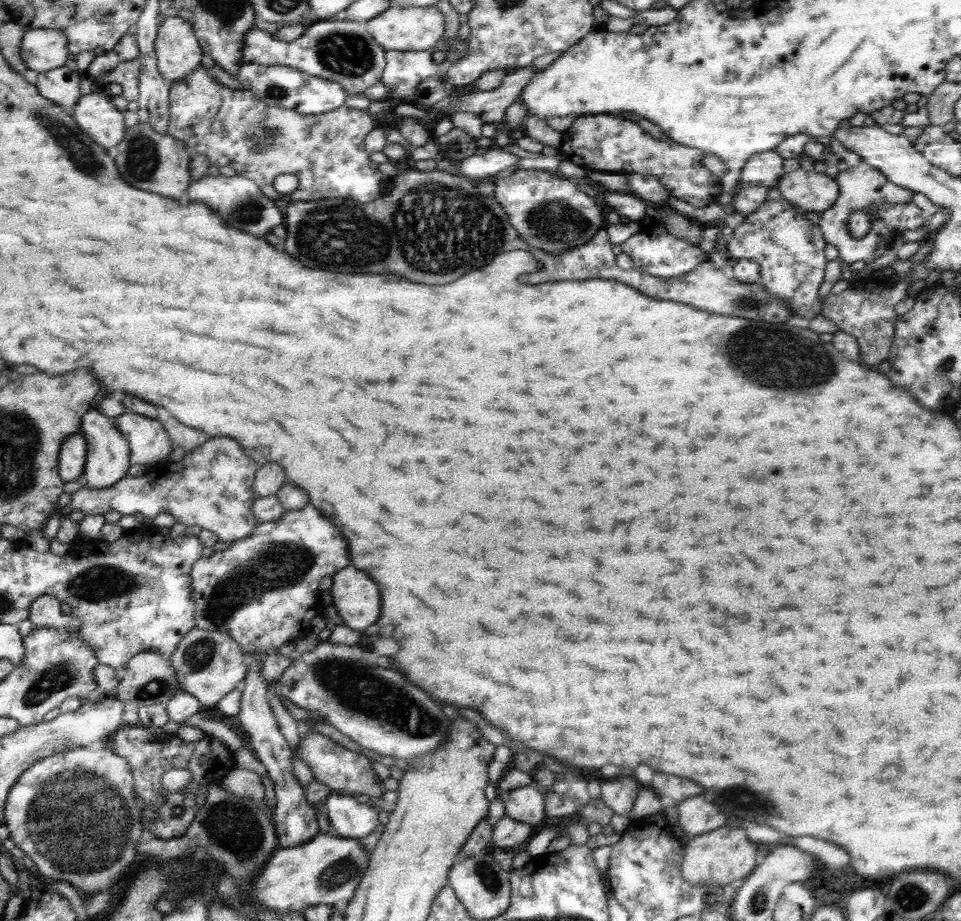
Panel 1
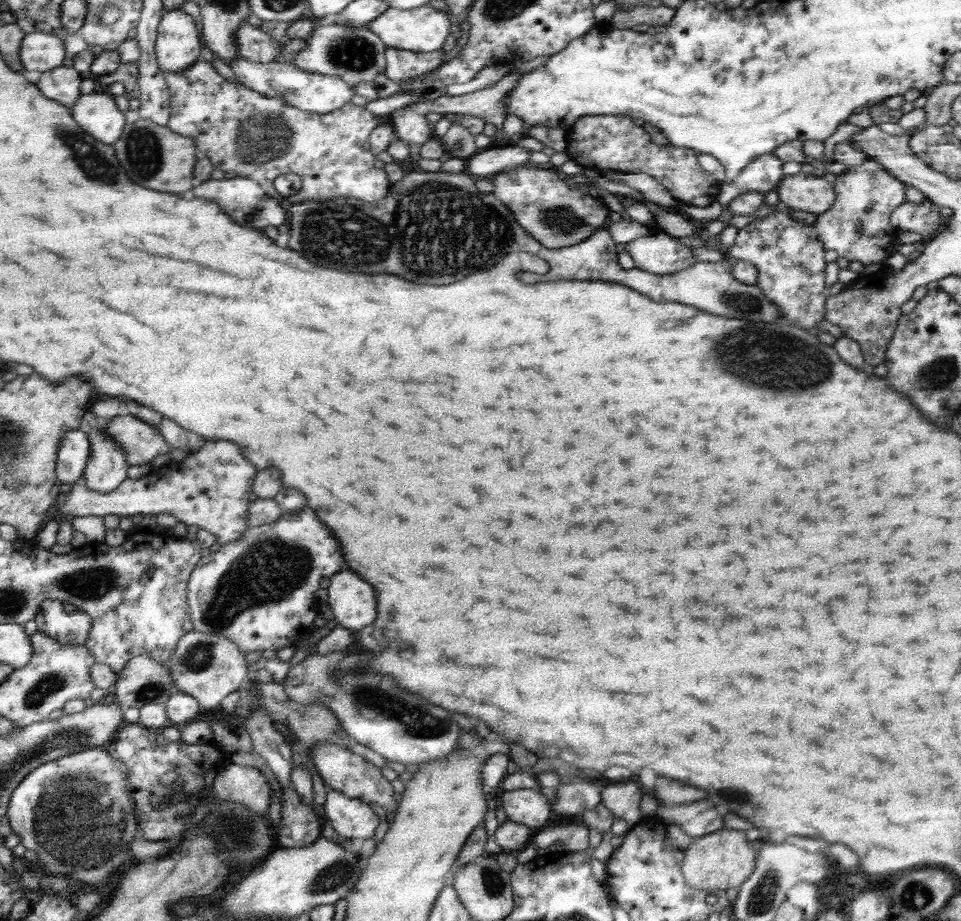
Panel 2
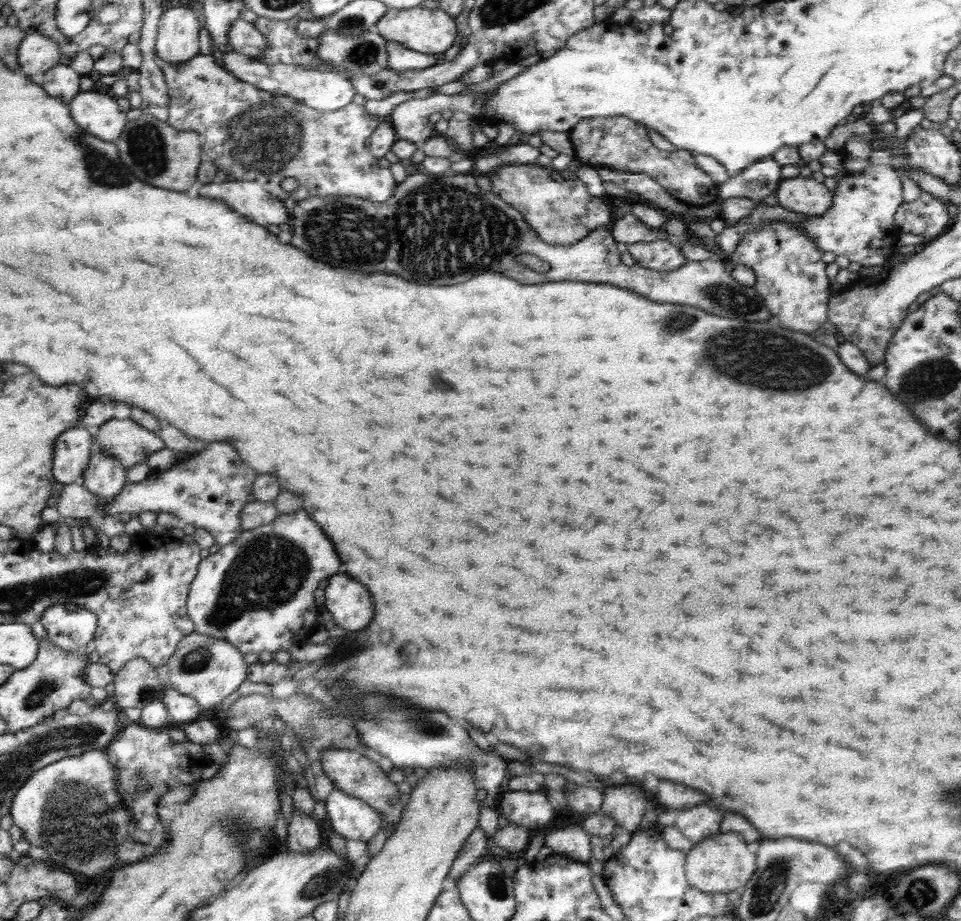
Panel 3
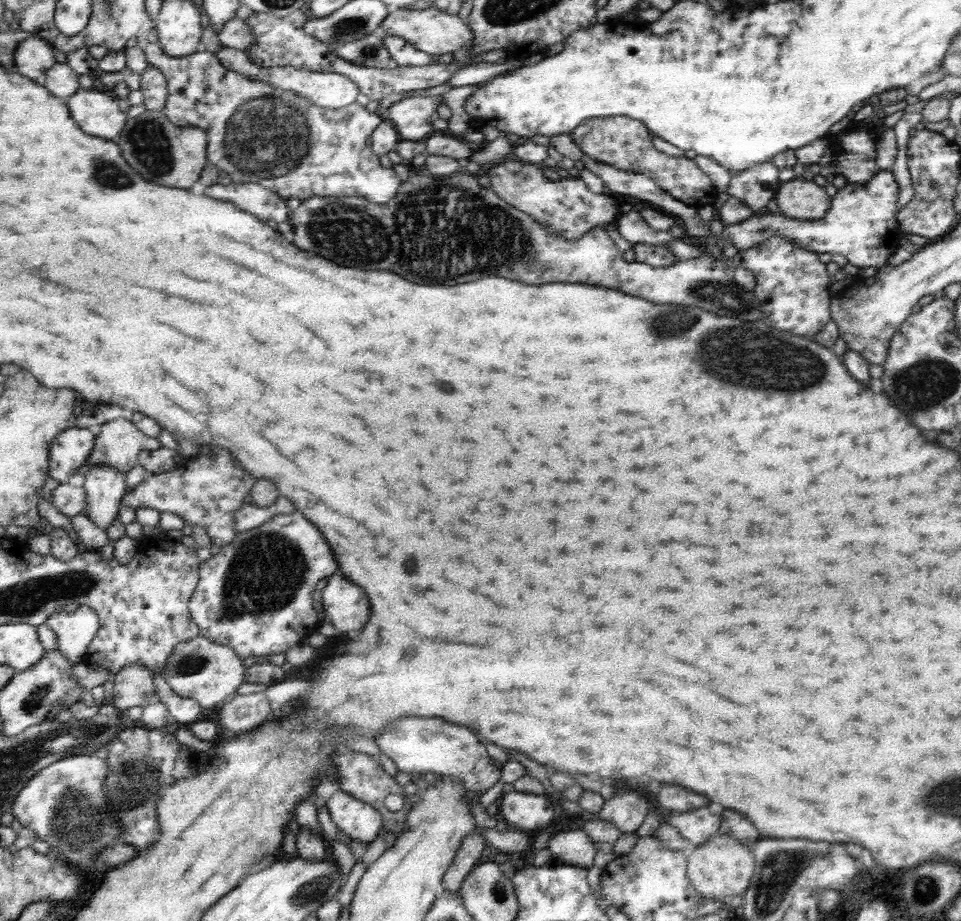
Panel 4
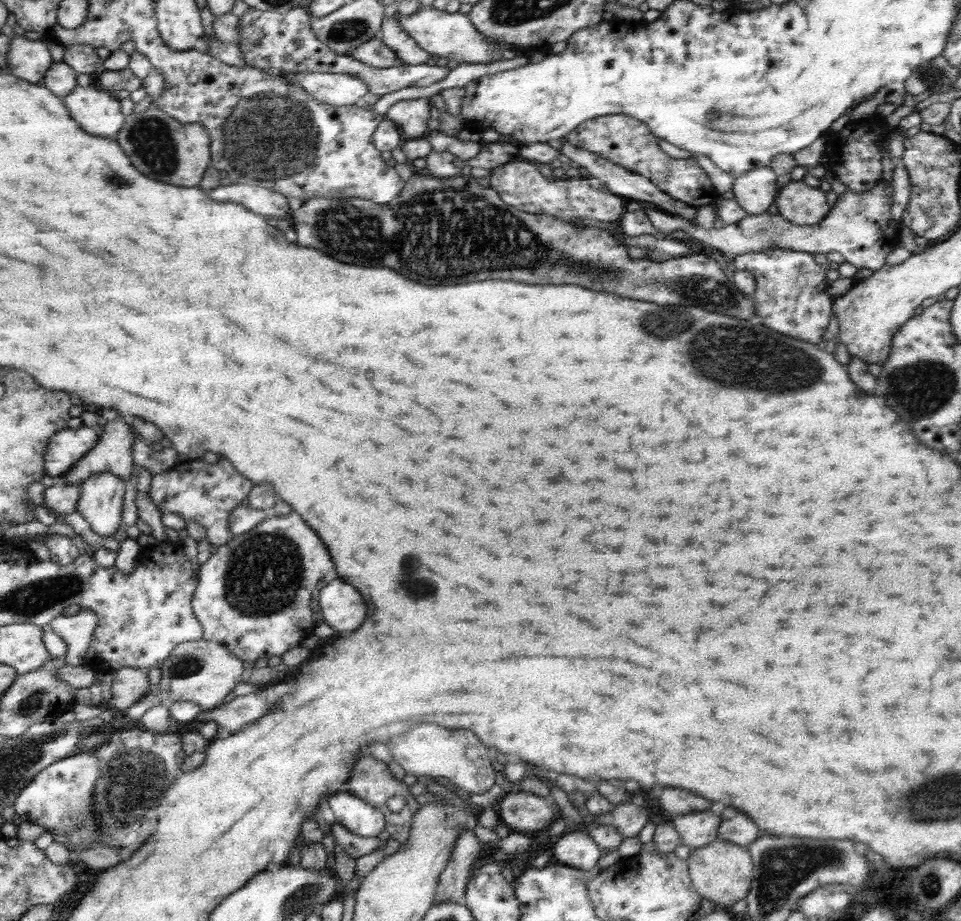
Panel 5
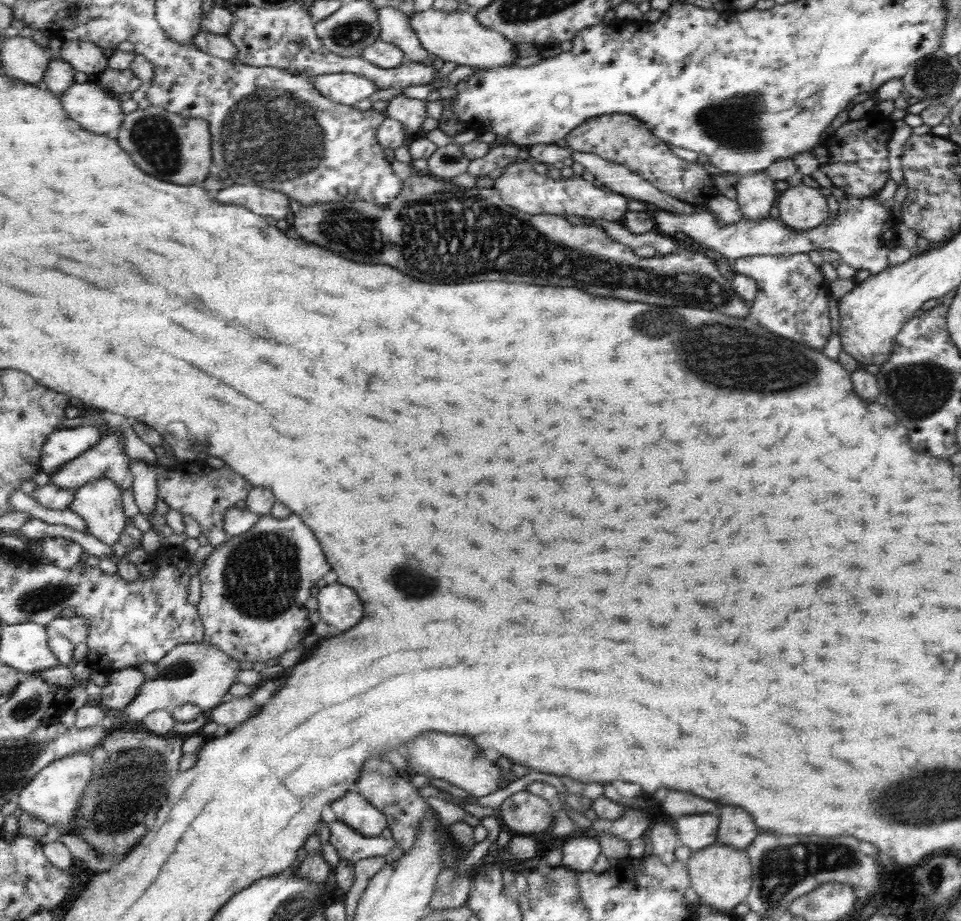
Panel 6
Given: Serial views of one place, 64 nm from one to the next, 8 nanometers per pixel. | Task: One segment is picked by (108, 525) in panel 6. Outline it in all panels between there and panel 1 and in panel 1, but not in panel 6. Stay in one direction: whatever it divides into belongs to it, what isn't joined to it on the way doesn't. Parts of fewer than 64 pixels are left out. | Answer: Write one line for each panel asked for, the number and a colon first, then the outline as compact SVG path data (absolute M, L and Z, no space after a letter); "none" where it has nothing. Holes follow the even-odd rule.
1: M95 406L91 412L87 412L87 416L83 418L83 432L81 432L87 442L89 442L89 456L87 456L87 472L85 472L85 484L89 488L95 490L103 490L103 488L113 488L115 484L119 484L125 476L131 464L131 444L127 440L127 436L119 430L117 422L109 416L105 416L103 412L99 412L99 408Z
2: M87 412L85 420L93 428L93 432L89 434L93 452L83 476L83 484L103 494L117 492L117 488L121 488L127 480L127 470L131 466L127 462L127 452L119 442L113 440L113 436L107 434L107 426L103 426L101 418Z
3: M93 454L91 466L83 478L91 492L101 496L105 502L113 502L127 486L127 468L111 454Z
4: M95 466L87 470L83 488L89 494L87 516L91 516L103 530L109 528L127 496L125 474L111 466Z
5: M97 474L83 482L79 512L91 522L95 532L113 538L123 522L125 482L113 474Z

